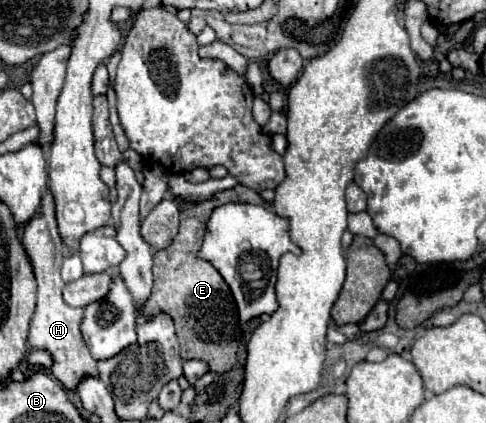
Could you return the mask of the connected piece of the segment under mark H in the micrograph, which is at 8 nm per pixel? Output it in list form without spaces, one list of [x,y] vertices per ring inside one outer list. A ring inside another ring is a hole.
[[[50,190],[44,192],[40,202],[40,212],[30,218],[30,222],[22,230],[22,244],[30,256],[36,282],[38,282],[38,304],[34,318],[30,322],[30,334],[28,342],[34,348],[48,350],[54,356],[52,374],[64,384],[66,390],[76,392],[76,384],[84,380],[84,376],[96,376],[96,360],[90,356],[82,334],[80,334],[80,320],[84,316],[84,308],[72,308],[62,300],[62,288],[64,280],[60,278],[60,264],[64,260],[64,244],[60,240],[58,228],[56,228],[56,216],[54,216],[54,196]]]

